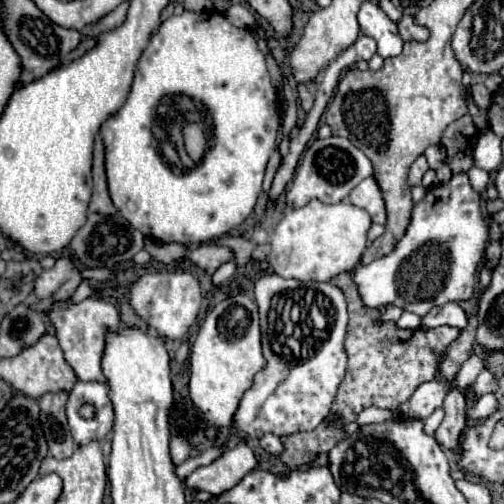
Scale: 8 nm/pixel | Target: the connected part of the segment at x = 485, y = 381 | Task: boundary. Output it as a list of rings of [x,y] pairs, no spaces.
[[[483,370],[483,372],[479,374],[479,378],[471,384],[471,388],[475,390],[477,396],[483,396],[483,394],[487,394],[487,392],[495,392],[499,386],[497,386],[497,380],[495,380],[493,372]]]

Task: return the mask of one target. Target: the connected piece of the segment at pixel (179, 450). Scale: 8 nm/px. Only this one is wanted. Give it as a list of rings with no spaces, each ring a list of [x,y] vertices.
[[[175,434],[171,440],[171,454],[173,454],[173,462],[179,466],[181,462],[185,462],[191,456],[191,444],[183,434]]]

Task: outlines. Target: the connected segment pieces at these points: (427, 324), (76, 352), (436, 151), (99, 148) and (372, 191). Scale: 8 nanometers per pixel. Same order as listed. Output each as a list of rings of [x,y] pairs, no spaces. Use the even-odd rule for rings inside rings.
[[[449,302],[449,306],[441,306],[437,310],[431,310],[423,320],[421,320],[421,328],[431,330],[437,326],[453,326],[459,330],[467,328],[467,314],[463,312],[463,308],[455,302]]]
[[[67,298],[67,300],[53,302],[53,306],[45,312],[45,316],[49,318],[51,326],[55,328],[55,338],[59,340],[59,344],[65,352],[65,360],[75,370],[77,378],[83,382],[89,382],[89,380],[105,382],[105,378],[101,378],[101,354],[105,348],[105,330],[107,328],[117,330],[121,326],[117,306],[113,306],[111,302],[105,302],[105,300],[99,300],[99,298],[87,298],[79,304],[73,304]]]
[[[441,144],[429,146],[429,148],[427,148],[423,154],[427,156],[429,168],[433,168],[433,170],[437,170],[437,168],[441,168],[441,166],[445,164],[445,156],[447,156],[447,152],[445,152],[445,148],[443,148]]]
[[[97,136],[95,140],[95,156],[93,156],[93,196],[91,196],[91,204],[89,210],[99,212],[99,214],[115,214],[115,206],[109,198],[109,190],[107,190],[107,180],[105,180],[105,166],[103,166],[103,142]]]
[[[373,176],[355,186],[349,194],[349,200],[351,204],[367,210],[373,222],[385,224],[385,202],[381,198],[381,190],[377,190],[377,182],[373,182]]]

